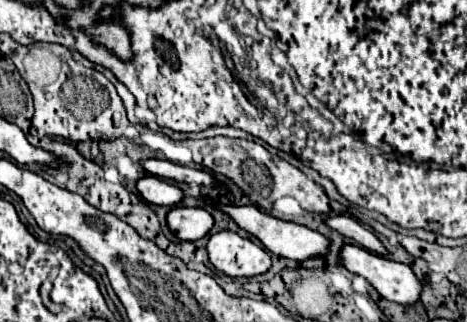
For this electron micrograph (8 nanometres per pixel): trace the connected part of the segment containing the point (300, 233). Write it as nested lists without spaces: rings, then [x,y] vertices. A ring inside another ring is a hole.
[[[223,206],[221,208],[223,212],[227,212],[237,224],[239,228],[247,230],[251,236],[255,236],[269,252],[277,254],[277,256],[283,256],[283,258],[289,258],[289,260],[309,260],[309,258],[325,258],[329,254],[329,240],[315,232],[315,230],[309,230],[305,226],[299,226],[299,224],[293,224],[293,222],[285,222],[285,220],[279,220],[271,214],[265,214],[261,208],[257,206]]]

